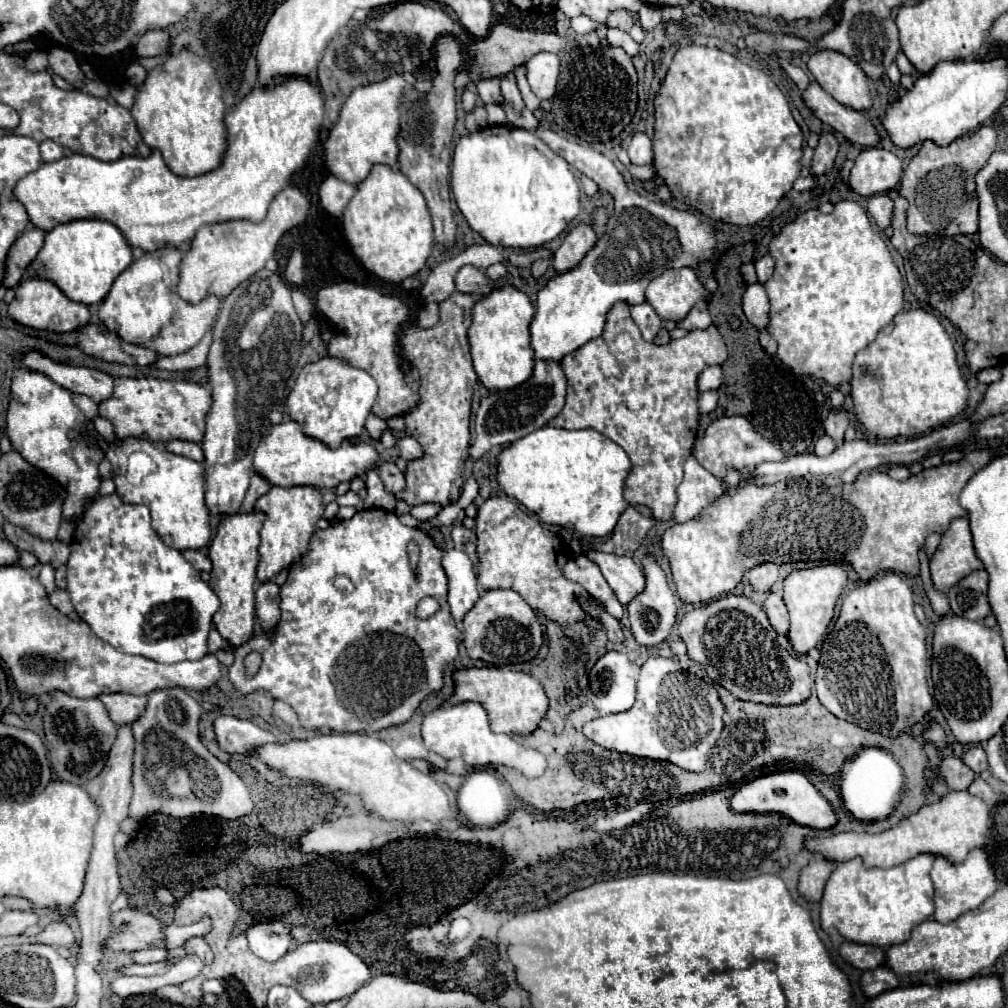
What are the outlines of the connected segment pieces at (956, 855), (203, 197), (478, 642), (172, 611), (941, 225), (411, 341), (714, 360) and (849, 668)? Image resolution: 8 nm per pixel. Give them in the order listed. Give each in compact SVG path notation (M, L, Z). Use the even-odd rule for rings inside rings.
M948 792L940 800L922 806L916 814L904 818L898 826L880 832L880 834L858 834L858 832L840 832L820 840L806 840L804 846L812 852L828 856L828 860L844 862L860 856L868 868L880 866L888 868L892 864L902 864L920 852L932 852L936 856L948 856L948 860L964 860L972 848L988 844L992 830L992 810L984 804L982 798L972 796L970 792Z
M286 76L280 84L252 88L248 96L244 96L234 108L230 108L224 120L228 128L228 150L222 166L214 172L196 178L174 176L166 168L158 150L154 150L148 158L126 156L116 162L102 162L92 156L72 154L56 162L42 164L36 172L24 176L16 184L14 196L26 208L30 222L44 232L50 232L54 226L72 220L100 218L116 224L132 246L138 246L146 252L154 252L166 246L180 248L182 242L190 242L194 232L204 224L216 224L234 218L250 220L254 224L262 222L274 196L289 184L292 174L306 166L318 142L324 106L326 96L320 86L312 84L306 78Z
M486 590L464 616L464 646L468 656L486 664L522 664L532 660L542 646L542 624L534 610L514 590Z
M116 494L98 496L76 526L68 560L68 594L78 616L92 632L120 652L144 656L156 662L200 660L208 654L206 638L212 616L220 606L212 588L202 582L200 572L184 560L180 550L166 546L150 524L150 510L142 504L124 504Z
M982 126L978 132L974 132L972 136L962 136L960 140L956 140L956 142L952 142L950 146L946 146L946 148L940 148L940 146L936 146L936 144L932 144L932 142L924 142L922 144L922 148L920 148L920 152L910 160L910 164L906 166L906 170L904 170L904 176L902 176L902 182L900 182L900 196L904 196L908 202L910 202L910 206L908 206L908 216L906 216L906 224L908 224L908 232L910 234L946 234L946 236L954 236L954 234L976 234L978 232L978 194L976 194L976 174L978 174L978 170L982 170L984 166L986 166L986 162L988 162L988 158L990 158L990 154L996 150L996 132L994 132L994 128L992 126Z
M454 292L440 302L440 320L432 328L420 328L416 322L408 322L400 330L402 354L420 372L420 402L404 414L406 432L422 446L424 456L410 460L406 466L406 486L396 494L408 506L436 502L448 506L458 500L462 492L462 470L468 460L470 446L470 406L472 390L478 376L472 368L468 328L472 324L472 308L478 302L476 296L464 296Z
M616 304L616 308L608 312L604 334L562 358L562 368L568 378L568 394L562 412L550 422L550 426L566 430L592 428L622 446L632 460L632 472L624 486L624 498L632 506L648 506L656 520L670 520L678 500L676 490L684 478L682 466L692 452L698 430L700 412L696 380L706 366L724 364L726 358L728 350L716 326L706 330L692 330L682 340L670 340L666 346L654 346L640 336L638 326L630 318L628 304Z
M886 572L882 576L876 576L872 580L868 580L866 584L850 590L842 602L842 610L840 610L840 616L830 632L830 638L824 640L822 644L822 650L820 650L822 658L820 658L820 666L818 666L818 676L816 676L816 690L818 690L818 700L820 704L830 710L836 718L842 718L846 722L852 722L852 724L858 724L866 730L872 730L872 732L880 732L880 734L886 734L886 736L896 736L898 732L902 732L908 724L916 724L924 718L924 714L932 708L932 696L928 692L928 682L926 682L926 630L924 626L918 622L918 618L914 616L914 594L910 590L910 586L904 582L902 576L894 574L894 572Z

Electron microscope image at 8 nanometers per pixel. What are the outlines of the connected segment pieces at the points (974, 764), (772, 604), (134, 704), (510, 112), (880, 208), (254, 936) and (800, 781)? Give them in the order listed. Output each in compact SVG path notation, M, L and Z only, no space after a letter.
M982 744L972 746L972 748L964 754L964 762L966 762L976 774L984 772L984 770L988 768L988 760L986 760L986 752L984 752Z
M770 592L768 594L768 598L764 602L764 612L768 614L770 624L778 634L786 634L788 632L790 618L788 618L788 610L786 610L786 604L784 604L780 592Z
M102 694L102 704L108 710L108 716L116 724L132 724L140 712L144 712L146 696L134 694Z
M502 76L500 78L500 92L502 92L502 110L506 112L506 122L514 128L524 128L524 130L536 130L540 122L536 116L526 108L520 90L516 86L516 80L512 76Z
M882 194L876 198L868 200L868 212L872 214L872 218L876 220L876 224L882 230L891 225L892 219L892 198Z
M282 920L272 922L256 922L244 932L250 950L268 962L276 962L286 956L290 950L298 946L298 942L290 936L290 924Z
M778 772L778 774L768 774L762 778L756 778L742 786L730 800L730 806L738 814L784 814L796 824L810 826L810 828L832 828L838 822L836 812L832 810L830 802L814 788L814 784L802 774L802 772Z

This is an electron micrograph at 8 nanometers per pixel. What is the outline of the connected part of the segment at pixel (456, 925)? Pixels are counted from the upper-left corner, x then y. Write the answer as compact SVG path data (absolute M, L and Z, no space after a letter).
M466 918L454 920L454 922L452 922L452 928L450 928L450 934L448 934L448 938L446 938L446 944L452 942L452 940L464 938L468 932L470 932L470 922L468 922Z

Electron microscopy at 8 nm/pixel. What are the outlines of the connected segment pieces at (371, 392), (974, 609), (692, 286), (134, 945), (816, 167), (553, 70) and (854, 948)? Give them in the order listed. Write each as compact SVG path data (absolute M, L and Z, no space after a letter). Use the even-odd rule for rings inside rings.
M326 356L300 370L298 380L286 398L286 414L302 426L306 436L320 440L328 448L338 448L344 440L354 440L362 434L376 396L378 386L368 372Z
M986 570L970 572L948 592L952 612L968 620L984 620L990 614L986 592L988 592L988 572Z
M692 268L666 270L646 290L646 300L662 320L682 320L700 300L708 302L708 288Z
M134 908L120 910L112 916L112 938L108 948L112 950L146 950L146 948L164 948L166 926L160 918L144 914Z
M826 132L820 136L820 142L814 150L814 158L812 158L812 166L810 166L810 172L814 176L820 176L824 172L828 172L834 164L834 158L838 154L838 140L834 138L832 132Z
M538 52L526 62L526 68L528 68L528 82L532 92L540 100L552 100L560 72L558 56L552 52Z
M844 942L840 946L840 954L842 954L842 958L846 958L852 966L856 966L860 970L874 970L886 962L886 950L880 946Z

